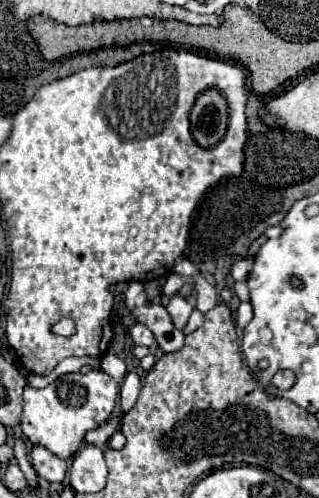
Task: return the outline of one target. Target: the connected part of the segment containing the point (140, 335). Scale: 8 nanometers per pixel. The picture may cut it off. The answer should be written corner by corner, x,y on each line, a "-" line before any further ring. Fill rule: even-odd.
136,323
136,325
132,327
130,335
132,335
132,341
134,341
136,345
146,345
146,347
150,347
150,345
154,343
154,335
152,335
152,331
150,331
144,323

